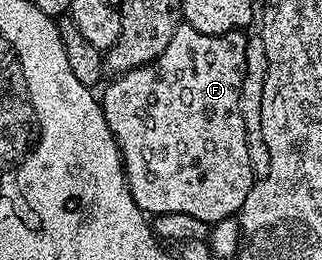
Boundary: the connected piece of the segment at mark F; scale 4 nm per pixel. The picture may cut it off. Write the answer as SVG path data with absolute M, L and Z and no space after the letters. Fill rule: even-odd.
M181 24L177 32L173 32L173 40L169 40L169 48L157 56L149 64L141 68L131 70L127 74L120 74L114 80L106 83L107 91L101 94L103 115L113 132L116 144L119 145L119 153L123 155L123 171L127 177L127 187L133 196L133 200L148 216L156 214L168 214L169 212L185 212L185 216L197 216L197 220L214 224L222 220L238 215L245 204L245 196L249 196L253 175L251 161L249 160L249 148L247 147L247 133L245 132L245 120L241 116L241 84L243 83L243 69L245 68L245 48L248 35L243 32L230 34L206 34L197 32L197 28Z

